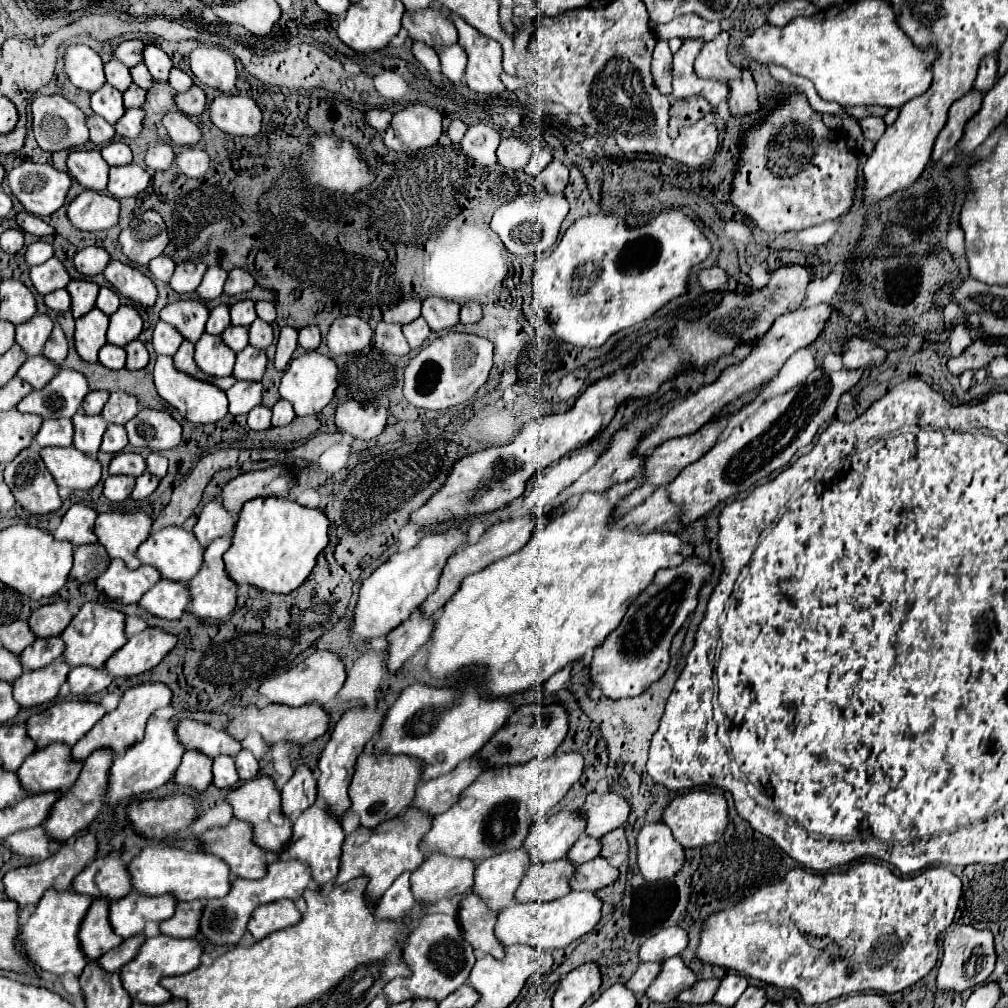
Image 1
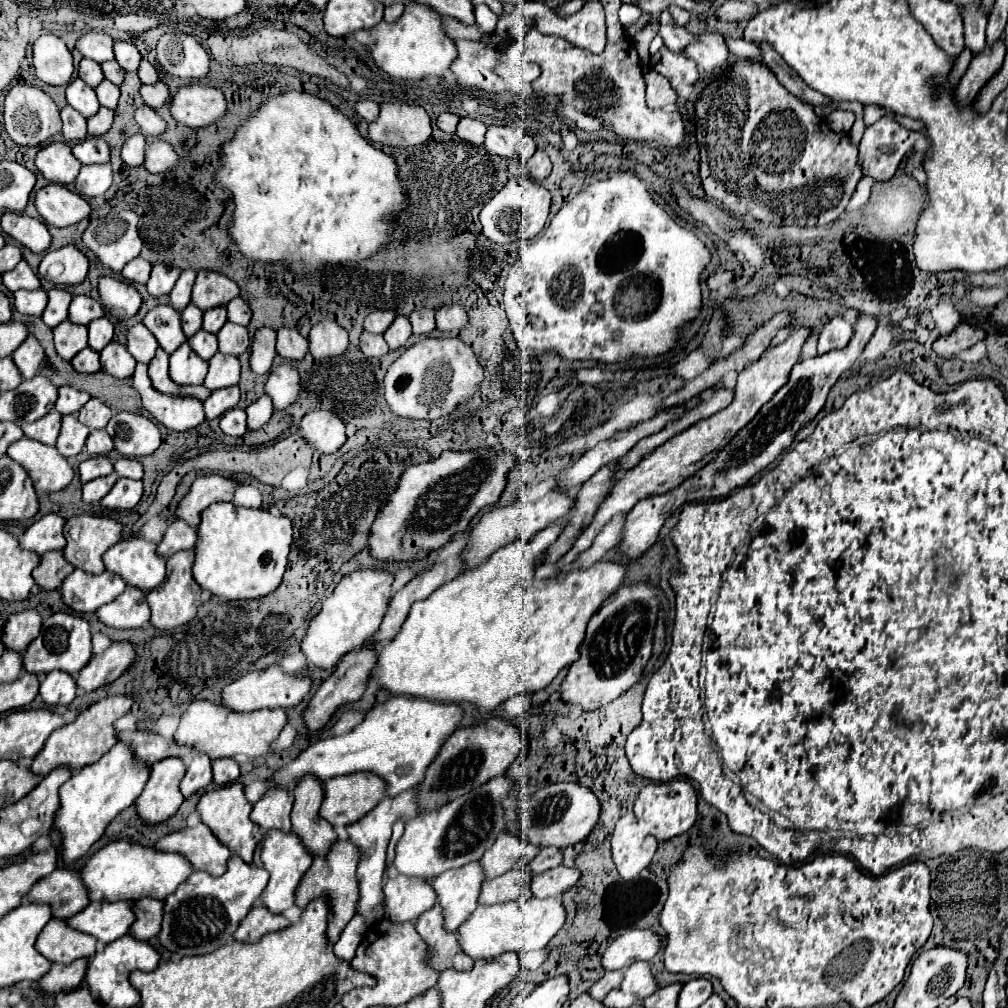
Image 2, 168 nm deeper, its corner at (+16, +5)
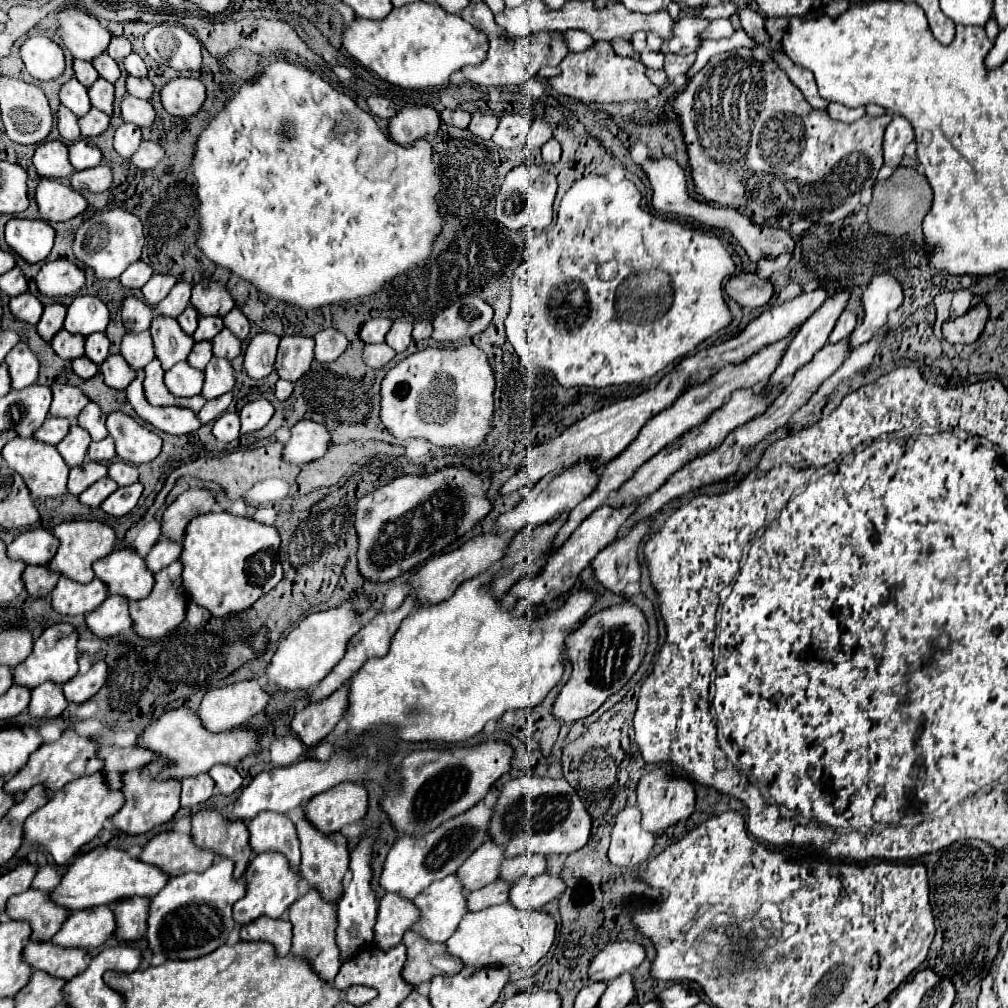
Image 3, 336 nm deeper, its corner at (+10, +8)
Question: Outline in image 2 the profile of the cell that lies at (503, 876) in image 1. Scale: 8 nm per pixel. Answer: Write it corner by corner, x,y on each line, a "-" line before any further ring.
478,862
448,870
432,882
436,902
442,906
444,930
456,930
476,910
482,882
484,874
480,872

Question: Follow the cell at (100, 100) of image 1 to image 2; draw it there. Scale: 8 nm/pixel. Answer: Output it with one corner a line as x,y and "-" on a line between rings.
78,78
68,84
68,88
66,88
66,100
68,100
68,104
74,110
78,110
86,118
94,116
98,112
98,108
100,108
94,90
88,88
88,84
80,82

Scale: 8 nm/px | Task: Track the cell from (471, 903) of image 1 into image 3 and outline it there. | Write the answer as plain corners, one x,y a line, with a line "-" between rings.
416,929
406,931
402,941
408,947
402,977
412,985
430,981
434,975
456,975
464,969
458,957
450,957
450,953
446,953
444,943
426,941
426,937
420,937

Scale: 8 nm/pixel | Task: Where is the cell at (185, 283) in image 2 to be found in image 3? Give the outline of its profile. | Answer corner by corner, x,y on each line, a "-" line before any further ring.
178,281
168,293
168,297
158,305
156,313
178,317
190,305
190,291
192,291
192,285
188,281

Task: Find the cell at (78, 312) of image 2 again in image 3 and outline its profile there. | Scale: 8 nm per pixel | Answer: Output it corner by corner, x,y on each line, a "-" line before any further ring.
78,295
70,307
64,321
64,329
70,333
90,335
94,331
106,331
108,307
92,295

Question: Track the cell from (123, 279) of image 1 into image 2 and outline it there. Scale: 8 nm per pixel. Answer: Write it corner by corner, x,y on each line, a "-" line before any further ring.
100,278
98,292
100,292
102,306
118,320
132,318
142,304
142,298
134,290
134,286
128,282
122,282
122,280

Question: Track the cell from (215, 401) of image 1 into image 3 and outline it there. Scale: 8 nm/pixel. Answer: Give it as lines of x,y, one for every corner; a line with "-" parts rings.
142,369
136,371
136,379
126,389
128,403
134,407
138,417
152,423
154,429
166,431
166,433
172,433
172,435
188,435
188,433
202,427
202,423
198,421
198,415
194,411
190,411
190,409
150,405
146,401
144,389
142,389
142,373
144,373

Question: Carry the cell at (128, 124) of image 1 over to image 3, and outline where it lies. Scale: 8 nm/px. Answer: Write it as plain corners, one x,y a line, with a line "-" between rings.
90,109
84,117
80,117
80,129
82,129
82,137
96,137
100,133
104,133
110,125
110,115
102,113
100,109

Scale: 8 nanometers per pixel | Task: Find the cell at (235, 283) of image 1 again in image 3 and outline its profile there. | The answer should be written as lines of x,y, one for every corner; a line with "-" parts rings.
204,279
194,285
190,303
196,307
196,311
202,317
208,317
208,315
224,317
234,307
234,297
230,295
224,283

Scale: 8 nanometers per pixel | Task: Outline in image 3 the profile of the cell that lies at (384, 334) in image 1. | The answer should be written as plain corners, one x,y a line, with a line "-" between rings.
380,343
380,345
364,345
364,361
366,365
374,367
374,369
380,369
380,367
386,367
392,357
396,355
394,349
390,349
390,345
386,343

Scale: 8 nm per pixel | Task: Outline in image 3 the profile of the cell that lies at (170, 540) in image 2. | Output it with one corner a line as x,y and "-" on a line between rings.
160,537
160,541
146,555
146,565
152,573
158,573
160,569
174,563
180,555
182,555
182,543
166,541
166,537

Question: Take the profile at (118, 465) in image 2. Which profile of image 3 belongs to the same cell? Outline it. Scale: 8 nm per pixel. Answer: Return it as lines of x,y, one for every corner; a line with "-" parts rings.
118,461
108,467
108,477
112,477
118,485
132,485
138,481
138,469
130,463

